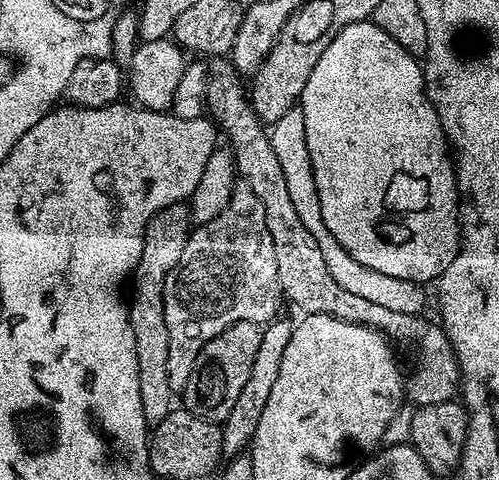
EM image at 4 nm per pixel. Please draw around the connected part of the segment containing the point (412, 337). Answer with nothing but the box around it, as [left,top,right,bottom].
[207,57,461,407]

